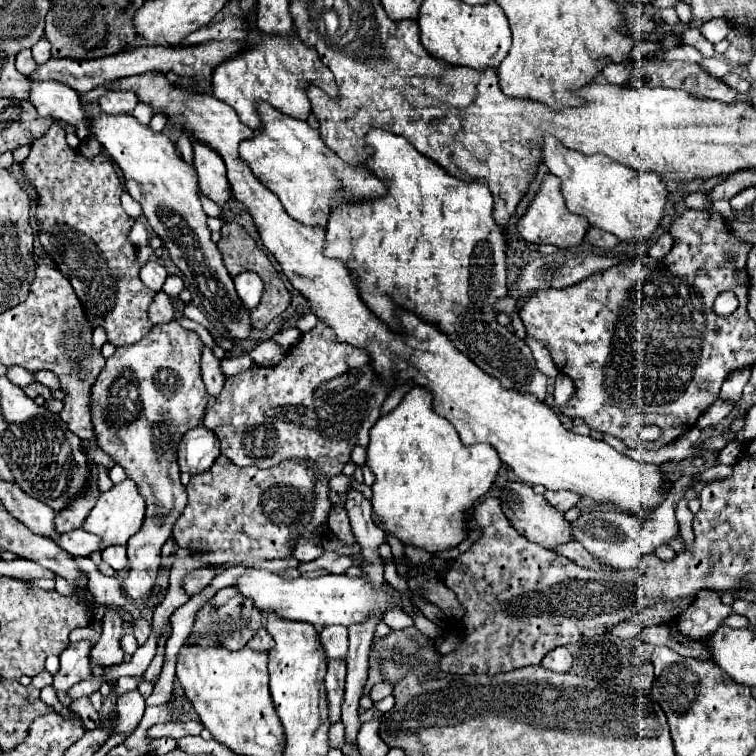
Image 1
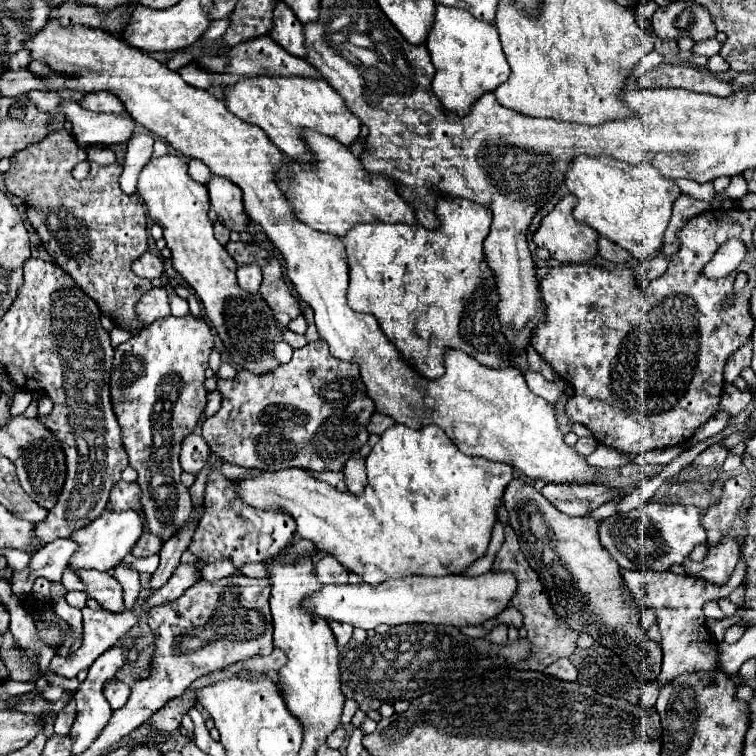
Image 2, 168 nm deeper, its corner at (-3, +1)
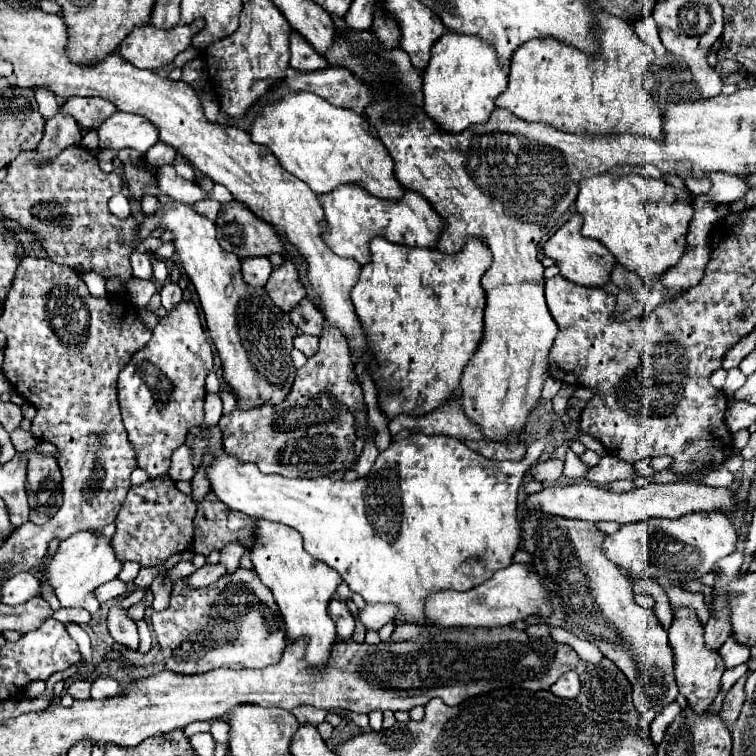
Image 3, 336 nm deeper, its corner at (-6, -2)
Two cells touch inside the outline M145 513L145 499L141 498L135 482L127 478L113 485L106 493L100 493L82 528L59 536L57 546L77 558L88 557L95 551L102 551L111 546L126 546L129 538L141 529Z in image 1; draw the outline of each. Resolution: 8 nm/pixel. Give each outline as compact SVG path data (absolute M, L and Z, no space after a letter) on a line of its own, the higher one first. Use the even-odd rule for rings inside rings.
M127 478L125 481L113 485L106 493L100 493L98 501L89 512L82 528L83 531L88 531L89 534L100 538L100 551L111 546L126 546L129 538L141 529L145 513L145 499L141 498L135 482Z
M83 528L76 529L70 533L59 536L57 546L71 556L84 558L99 550L100 538L96 535L83 531Z

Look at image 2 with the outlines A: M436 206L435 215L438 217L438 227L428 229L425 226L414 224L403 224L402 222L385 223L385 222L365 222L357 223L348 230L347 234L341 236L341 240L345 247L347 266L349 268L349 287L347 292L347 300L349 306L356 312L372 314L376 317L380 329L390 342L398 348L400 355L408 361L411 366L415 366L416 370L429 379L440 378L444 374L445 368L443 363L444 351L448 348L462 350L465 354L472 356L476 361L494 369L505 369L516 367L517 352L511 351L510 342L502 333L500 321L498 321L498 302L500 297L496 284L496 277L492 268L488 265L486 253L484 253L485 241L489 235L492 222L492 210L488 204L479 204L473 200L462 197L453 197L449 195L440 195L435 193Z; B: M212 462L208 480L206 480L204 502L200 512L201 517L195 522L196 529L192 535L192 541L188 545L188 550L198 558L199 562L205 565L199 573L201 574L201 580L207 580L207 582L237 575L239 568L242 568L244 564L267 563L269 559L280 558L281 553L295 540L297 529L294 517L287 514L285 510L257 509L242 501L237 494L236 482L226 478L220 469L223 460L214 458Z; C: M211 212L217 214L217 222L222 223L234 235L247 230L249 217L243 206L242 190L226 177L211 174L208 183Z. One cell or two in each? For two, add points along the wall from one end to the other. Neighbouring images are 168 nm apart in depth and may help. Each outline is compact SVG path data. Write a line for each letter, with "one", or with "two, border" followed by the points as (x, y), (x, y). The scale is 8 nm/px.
A: one
B: two, border (205, 565), (221, 558), (226, 558), (237, 570)
C: one

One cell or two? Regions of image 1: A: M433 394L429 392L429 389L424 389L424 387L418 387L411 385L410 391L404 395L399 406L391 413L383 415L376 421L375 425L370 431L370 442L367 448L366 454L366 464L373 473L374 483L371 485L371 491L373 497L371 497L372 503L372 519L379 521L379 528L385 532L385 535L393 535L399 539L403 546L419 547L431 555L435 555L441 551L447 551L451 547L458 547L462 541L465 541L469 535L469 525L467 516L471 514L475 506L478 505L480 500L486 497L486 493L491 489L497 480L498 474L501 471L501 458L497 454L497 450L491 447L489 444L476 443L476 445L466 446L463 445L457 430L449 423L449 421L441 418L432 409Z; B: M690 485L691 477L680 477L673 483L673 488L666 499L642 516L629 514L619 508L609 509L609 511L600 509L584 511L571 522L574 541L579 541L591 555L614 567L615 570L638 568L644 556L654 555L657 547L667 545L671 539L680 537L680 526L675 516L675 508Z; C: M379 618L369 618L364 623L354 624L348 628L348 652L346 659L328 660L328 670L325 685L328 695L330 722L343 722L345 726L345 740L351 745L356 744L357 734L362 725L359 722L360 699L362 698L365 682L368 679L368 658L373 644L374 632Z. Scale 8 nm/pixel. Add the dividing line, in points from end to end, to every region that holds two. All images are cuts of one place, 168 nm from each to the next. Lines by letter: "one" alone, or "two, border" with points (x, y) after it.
A: one
B: one
C: two, border (346, 659), (344, 689), (341, 718)

